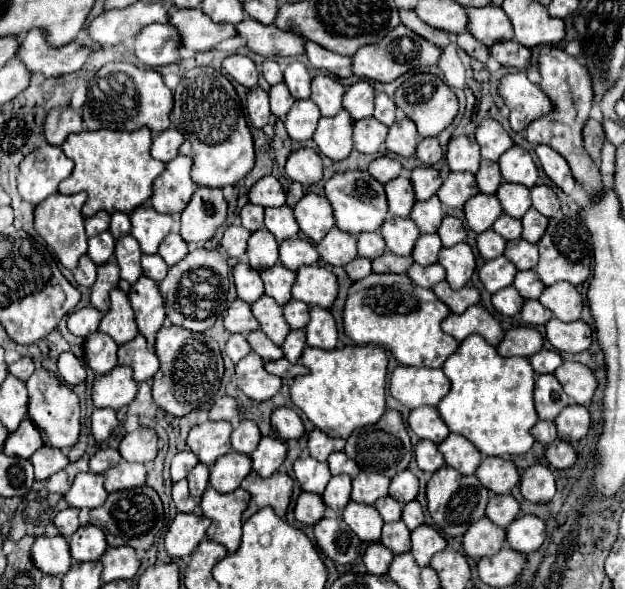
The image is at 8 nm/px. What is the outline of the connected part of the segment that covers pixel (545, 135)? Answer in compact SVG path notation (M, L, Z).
M550 49L548 53L542 53L538 59L538 67L540 67L540 89L552 97L554 103L554 111L542 115L540 119L534 119L528 127L526 127L526 139L530 141L532 147L544 143L550 145L552 149L556 149L566 161L572 175L578 183L582 183L582 187L586 189L586 193L592 197L594 193L602 191L602 179L598 173L598 167L592 163L590 155L586 153L584 145L582 145L582 127L590 115L592 109L592 85L590 85L590 75L584 69L584 65L580 61L576 61L576 57L570 57L566 51L562 49Z

